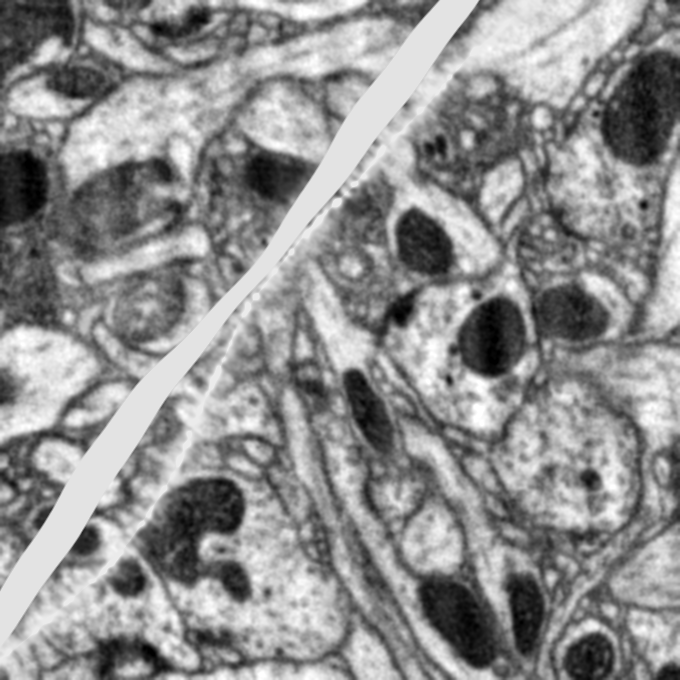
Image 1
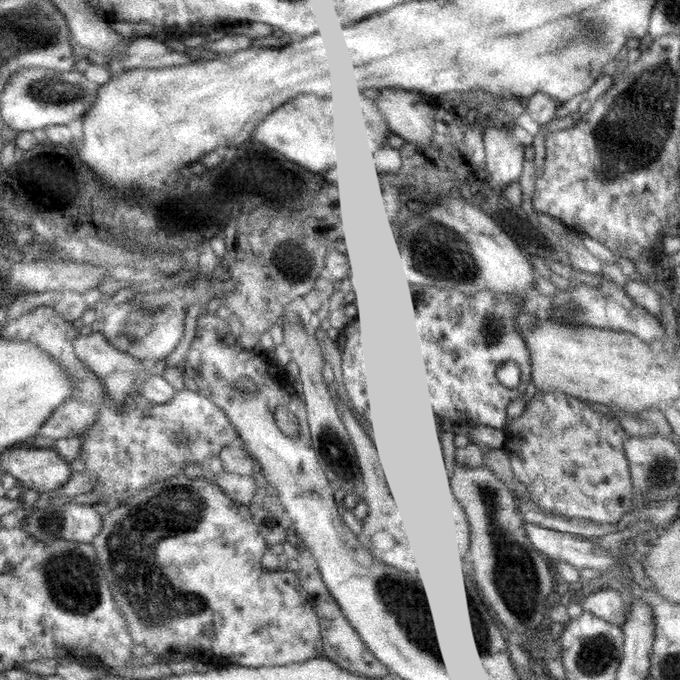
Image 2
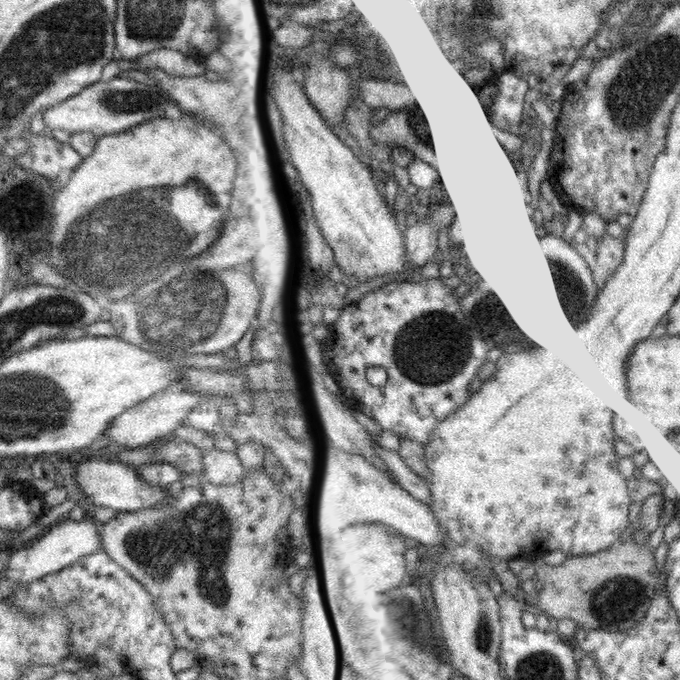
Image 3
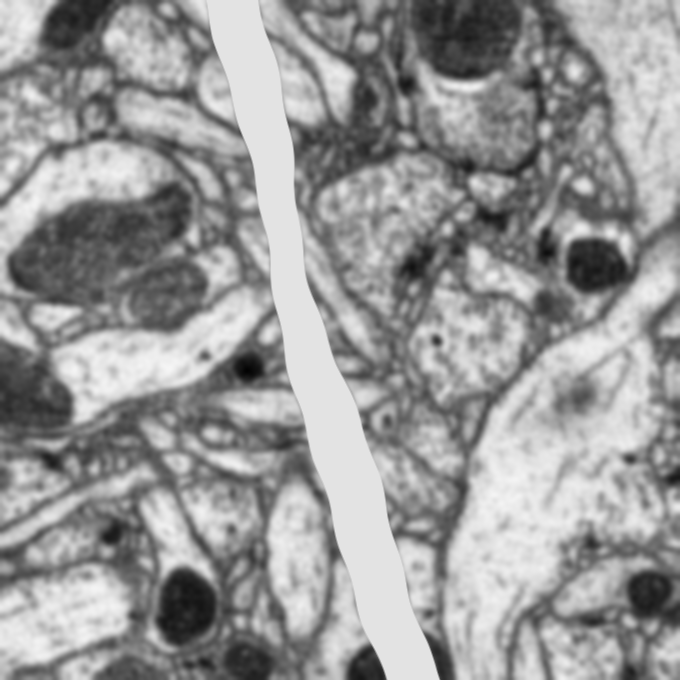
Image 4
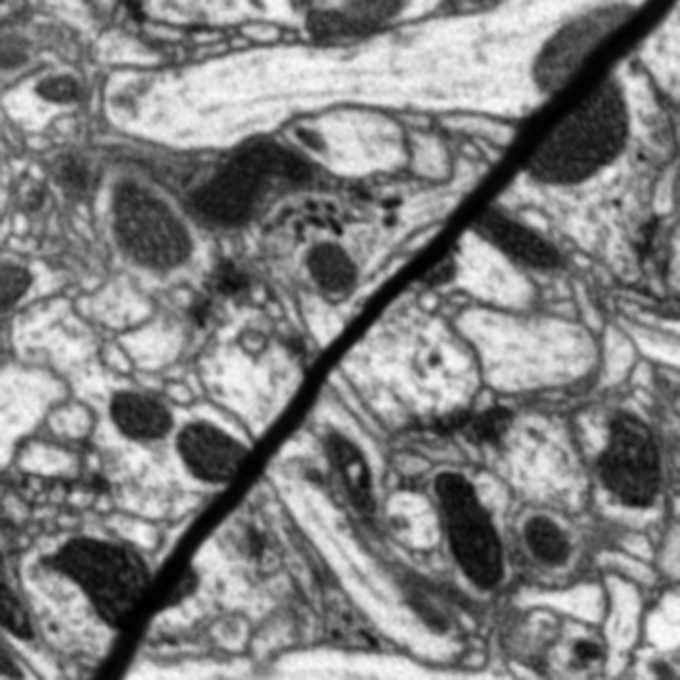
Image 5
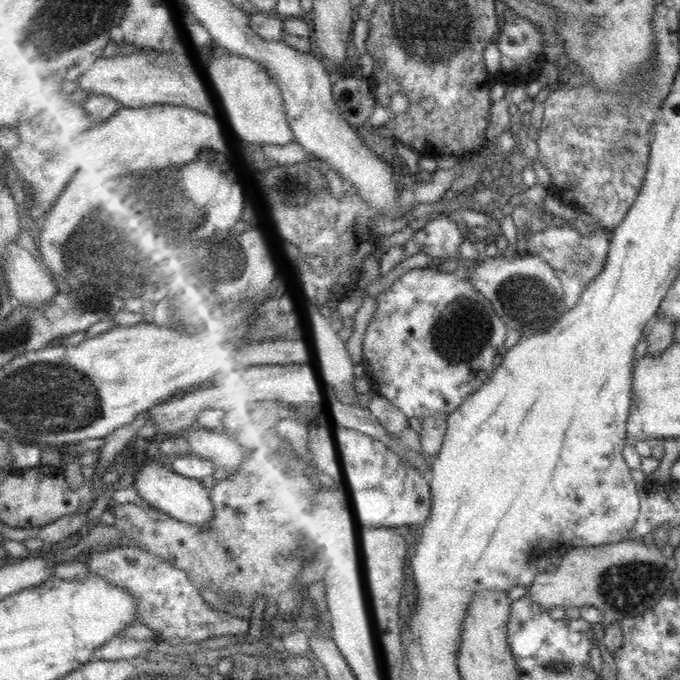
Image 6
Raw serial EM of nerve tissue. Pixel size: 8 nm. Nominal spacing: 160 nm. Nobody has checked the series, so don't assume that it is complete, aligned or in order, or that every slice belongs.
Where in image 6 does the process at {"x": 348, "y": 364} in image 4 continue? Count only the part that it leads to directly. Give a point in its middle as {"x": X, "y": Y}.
{"x": 283, "y": 352}

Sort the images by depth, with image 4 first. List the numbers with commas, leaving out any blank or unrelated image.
4, 6, 3, 1, 2, 5

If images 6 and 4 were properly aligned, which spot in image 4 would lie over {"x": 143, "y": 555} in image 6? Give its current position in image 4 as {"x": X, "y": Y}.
{"x": 111, "y": 555}

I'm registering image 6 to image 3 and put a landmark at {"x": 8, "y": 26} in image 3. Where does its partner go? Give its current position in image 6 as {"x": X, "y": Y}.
{"x": 13, "y": 0}

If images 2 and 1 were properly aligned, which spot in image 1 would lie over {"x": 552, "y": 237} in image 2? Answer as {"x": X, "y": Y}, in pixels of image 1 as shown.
{"x": 555, "y": 241}

